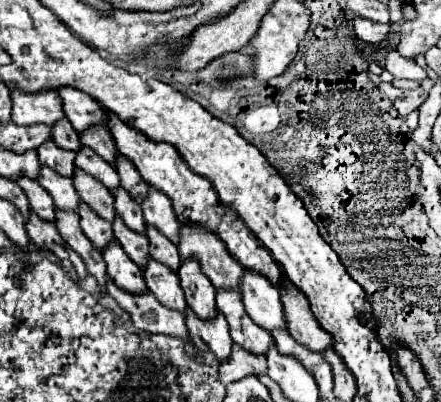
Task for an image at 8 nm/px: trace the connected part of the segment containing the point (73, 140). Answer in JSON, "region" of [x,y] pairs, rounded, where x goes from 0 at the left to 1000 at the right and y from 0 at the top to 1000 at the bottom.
{"region":[[[136,296],[127,311],[118,311],[118,351],[154,376],[177,376],[186,366],[177,331],[163,321],[163,311],[154,311],[150,296]]]}

